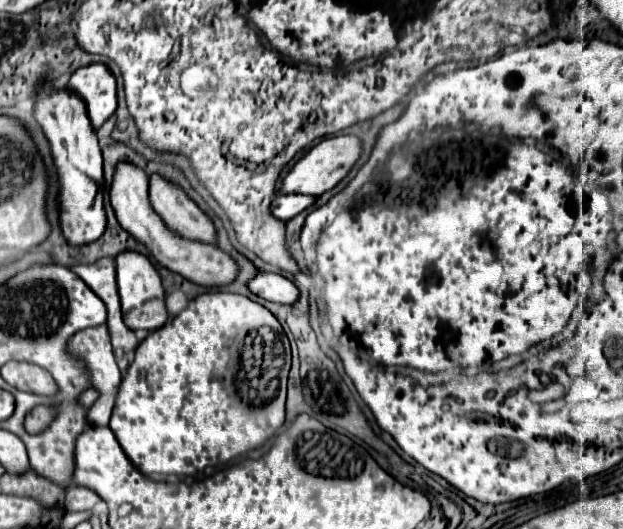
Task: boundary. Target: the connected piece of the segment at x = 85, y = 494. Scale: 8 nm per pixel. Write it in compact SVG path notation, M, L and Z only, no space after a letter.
M70 486L70 488L66 490L66 502L64 502L64 506L66 506L68 510L92 510L98 500L100 500L100 498L98 498L94 492L90 492L88 488Z

